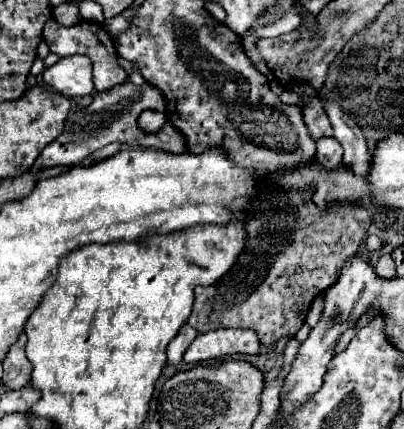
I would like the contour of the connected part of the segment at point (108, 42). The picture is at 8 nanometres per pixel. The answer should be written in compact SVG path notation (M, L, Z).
M50 17L44 25L44 41L48 43L50 51L56 53L58 57L68 57L68 55L88 55L92 65L94 65L94 85L96 91L108 91L114 85L120 85L126 81L126 71L118 65L118 53L114 47L114 39L106 33L106 29L98 23L92 21L80 21L76 25L60 25L54 17Z

